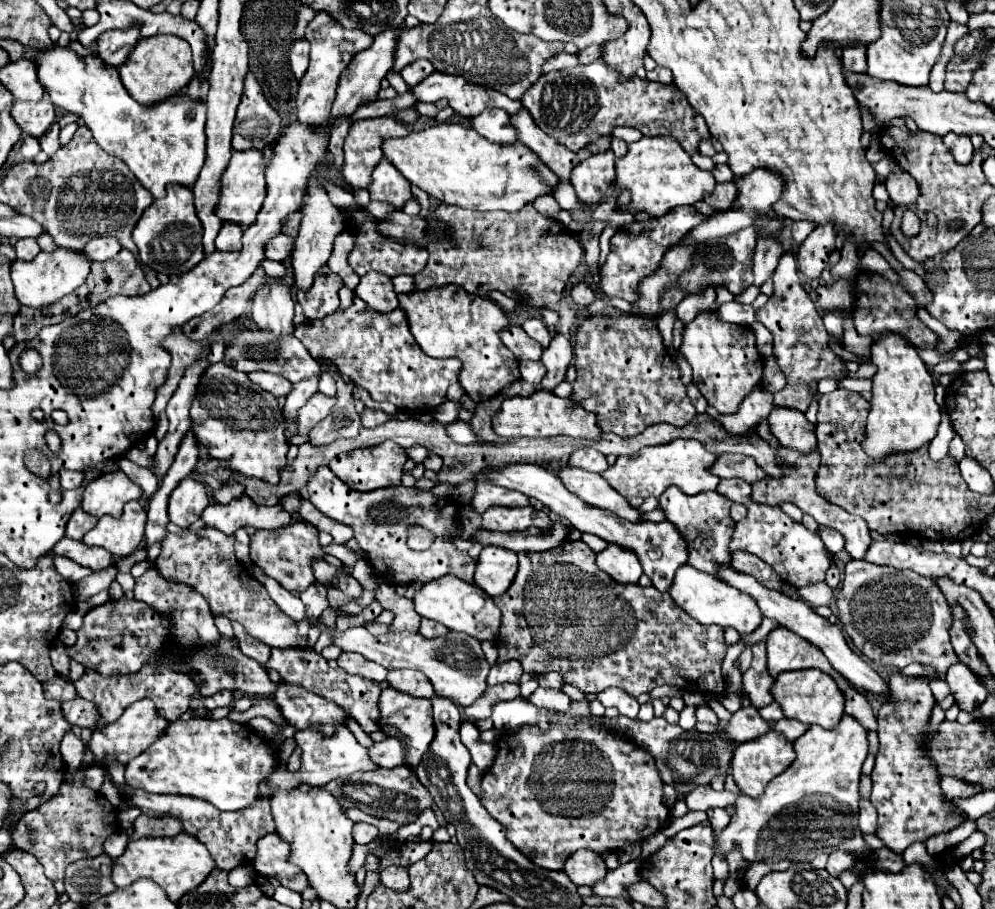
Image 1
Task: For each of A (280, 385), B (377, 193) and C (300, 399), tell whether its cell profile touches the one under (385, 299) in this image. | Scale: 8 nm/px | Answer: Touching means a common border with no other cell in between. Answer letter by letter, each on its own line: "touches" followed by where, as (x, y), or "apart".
A: apart
B: apart
C: apart

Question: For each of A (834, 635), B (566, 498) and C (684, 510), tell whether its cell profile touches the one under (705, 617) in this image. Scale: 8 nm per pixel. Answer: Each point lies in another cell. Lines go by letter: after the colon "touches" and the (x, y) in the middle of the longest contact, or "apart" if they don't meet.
A: touches (743, 592)
B: touches (675, 577)
C: touches (701, 570)

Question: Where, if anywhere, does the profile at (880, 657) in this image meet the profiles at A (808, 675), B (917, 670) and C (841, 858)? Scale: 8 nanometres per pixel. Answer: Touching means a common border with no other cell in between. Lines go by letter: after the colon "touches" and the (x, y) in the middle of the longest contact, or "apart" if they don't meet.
A: apart
B: touches (910, 663)
C: apart

